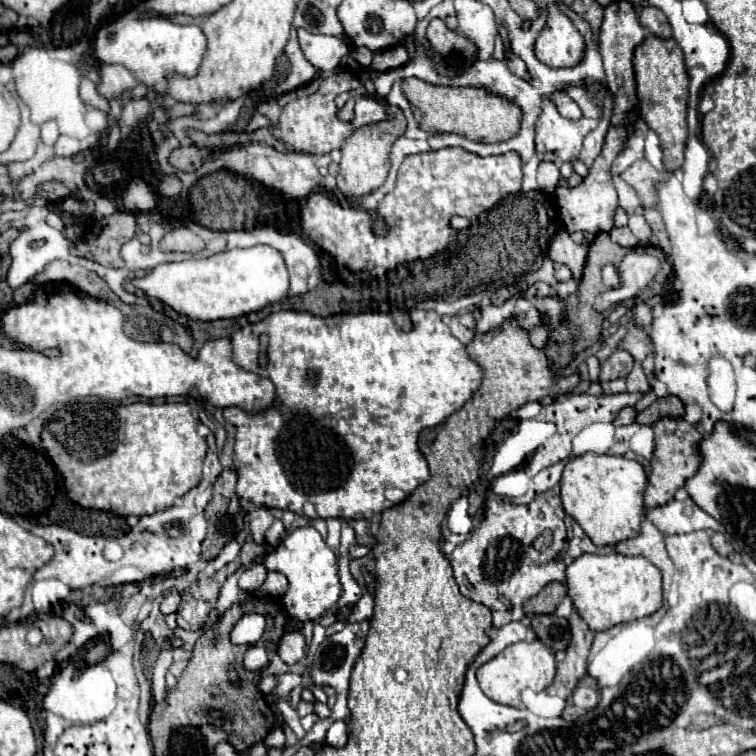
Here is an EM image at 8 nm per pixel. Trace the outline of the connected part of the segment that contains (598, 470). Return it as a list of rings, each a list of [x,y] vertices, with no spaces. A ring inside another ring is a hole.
[[[585,454],[567,462],[561,478],[563,508],[585,530],[595,546],[615,546],[639,534],[647,474],[637,460],[625,456]]]

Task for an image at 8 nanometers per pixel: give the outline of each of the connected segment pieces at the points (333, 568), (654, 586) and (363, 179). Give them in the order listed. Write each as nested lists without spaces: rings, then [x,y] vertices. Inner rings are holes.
[[[311,526],[293,530],[279,544],[277,550],[265,556],[263,564],[268,571],[279,572],[289,580],[289,590],[285,596],[287,614],[301,622],[319,620],[323,612],[341,596],[341,586],[337,578],[337,558],[325,544],[325,540],[319,536],[319,532]]]
[[[583,554],[579,556],[569,568],[567,568],[567,586],[569,596],[581,614],[581,618],[589,624],[591,630],[607,630],[615,624],[639,620],[645,616],[655,614],[663,606],[663,578],[659,574],[659,568],[653,562],[647,562],[643,556],[623,556],[623,554]]]
[[[387,106],[387,114],[391,116],[389,120],[357,128],[345,140],[345,144],[341,148],[343,158],[341,158],[341,164],[339,164],[341,170],[337,174],[337,186],[347,198],[359,198],[359,196],[365,196],[365,194],[377,190],[389,174],[391,144],[405,132],[405,118],[403,118],[401,110],[395,108],[395,106]]]

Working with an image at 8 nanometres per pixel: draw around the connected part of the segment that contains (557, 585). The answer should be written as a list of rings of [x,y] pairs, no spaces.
[[[551,582],[537,596],[525,602],[525,614],[553,614],[565,596],[567,588],[561,582]]]

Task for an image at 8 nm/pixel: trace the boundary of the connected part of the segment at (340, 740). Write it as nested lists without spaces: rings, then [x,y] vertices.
[[[333,722],[333,726],[327,732],[327,744],[335,748],[343,748],[347,744],[347,724],[345,722]]]

